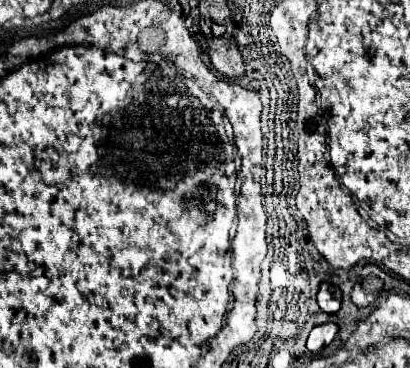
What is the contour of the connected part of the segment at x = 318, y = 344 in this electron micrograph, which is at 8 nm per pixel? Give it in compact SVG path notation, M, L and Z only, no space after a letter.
M333 322L315 326L315 328L311 330L311 334L309 334L309 340L307 340L309 352L319 352L323 346L331 344L333 338L335 338L335 334L337 334L337 330L339 330L339 328L337 328L337 324L333 324Z

